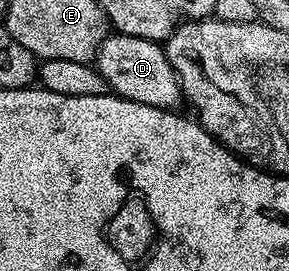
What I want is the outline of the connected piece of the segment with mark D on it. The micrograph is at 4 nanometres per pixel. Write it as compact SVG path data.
M112 32L101 43L93 64L105 79L110 92L133 103L145 103L149 107L174 110L178 106L175 104L183 97L179 76L173 71L167 58L167 50L160 42Z

